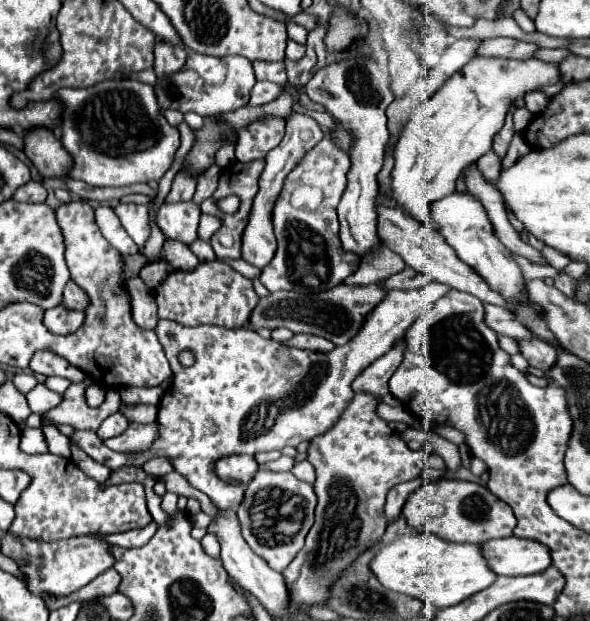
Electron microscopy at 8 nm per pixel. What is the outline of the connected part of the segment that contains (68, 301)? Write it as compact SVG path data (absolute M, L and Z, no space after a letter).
M71 281L69 287L65 287L65 295L63 295L63 305L71 307L71 309L79 309L83 311L87 307L87 295Z

